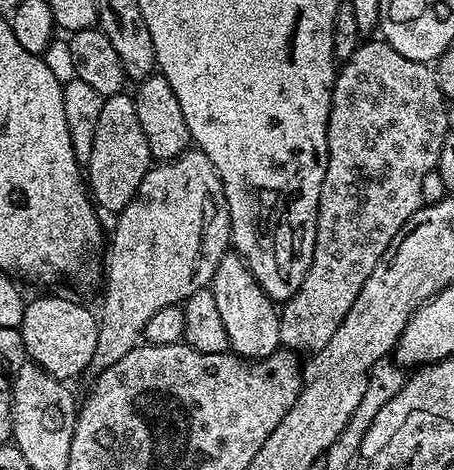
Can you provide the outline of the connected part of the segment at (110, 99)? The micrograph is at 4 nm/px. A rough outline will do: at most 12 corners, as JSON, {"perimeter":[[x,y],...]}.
{"perimeter":[[105,96],[88,166],[103,212],[123,211],[151,166],[133,98]]}

